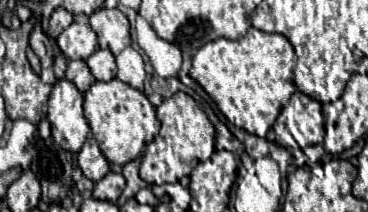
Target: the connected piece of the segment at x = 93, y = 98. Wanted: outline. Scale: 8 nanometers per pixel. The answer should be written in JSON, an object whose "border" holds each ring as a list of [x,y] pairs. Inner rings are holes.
{"border":[[[120,79],[112,81],[94,81],[90,89],[84,93],[84,117],[90,123],[92,135],[96,137],[100,151],[110,163],[126,165],[136,159],[146,143],[150,143],[160,131],[160,121],[156,117],[156,109],[150,105],[148,97]]]}

